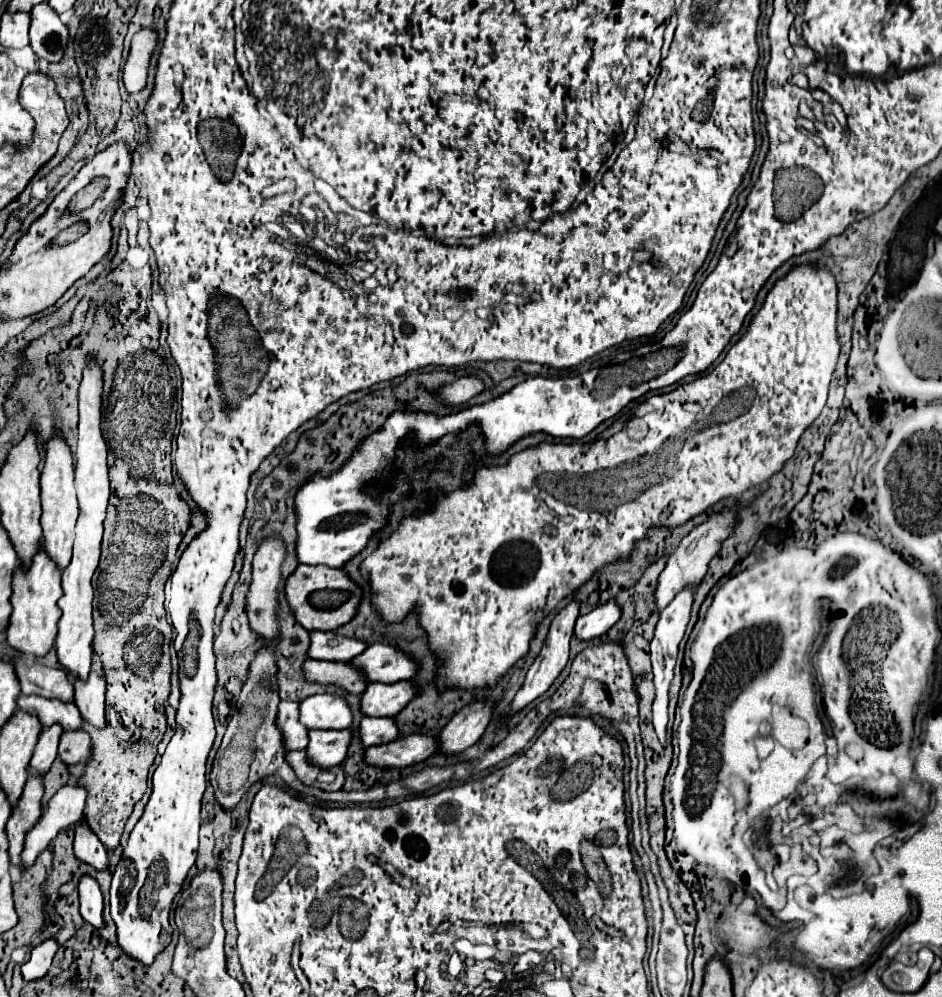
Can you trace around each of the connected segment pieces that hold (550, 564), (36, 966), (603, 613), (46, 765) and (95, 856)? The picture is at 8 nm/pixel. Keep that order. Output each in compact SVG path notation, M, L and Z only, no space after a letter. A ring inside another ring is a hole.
M802 265L802 267L798 267L796 271L790 271L784 279L780 279L776 285L774 285L774 289L768 293L768 297L766 297L766 301L764 301L764 307L758 311L758 315L752 319L752 323L750 323L750 327L748 327L748 331L746 331L746 335L736 343L736 345L732 345L730 347L730 351L728 351L728 355L724 357L724 361L722 363L718 363L710 373L706 373L706 375L702 375L702 377L696 377L692 383L686 383L686 385L680 385L680 389L678 391L670 391L670 393L662 393L662 395L652 395L650 399L646 399L644 403L640 403L640 413L644 413L644 407L648 407L648 433L640 439L640 441L634 441L634 439L630 439L628 437L628 433L626 433L626 429L624 429L624 423L614 423L600 439L596 439L592 445L586 445L586 443L570 443L570 445L564 445L564 443L542 443L540 447L536 447L536 449L526 449L526 451L522 451L522 453L518 453L518 455L514 455L514 457L510 457L510 461L508 461L508 465L504 465L504 467L490 467L490 469L484 469L484 467L480 467L478 471L476 471L476 477L474 477L474 481L466 487L466 489L460 489L460 491L454 491L452 495L448 495L446 499L442 499L442 501L438 501L436 503L436 509L434 511L428 511L428 513L424 513L424 515L418 515L418 517L408 517L408 519L404 519L402 521L402 525L400 525L400 529L398 529L398 533L394 533L394 535L390 535L384 543L380 543L378 545L378 549L362 563L362 569L366 571L366 573L370 573L370 579L372 579L372 605L382 613L382 617L386 619L386 621L402 621L404 619L404 615L408 615L410 611L412 611L412 607L418 611L418 619L420 619L420 625L426 629L426 633L428 633L428 637L430 637L430 645L432 645L432 651L436 653L436 655L440 655L442 659L444 659L444 665L438 669L438 687L458 687L458 689L472 689L472 687L490 687L490 685L496 685L496 681L520 659L520 657L524 657L526 653L528 653L528 647L530 647L530 639L532 639L532 635L534 635L534 629L536 629L536 623L542 619L542 615L544 615L544 607L548 605L548 609L546 611L550 611L550 609L554 609L554 605L558 605L564 597L570 597L584 581L588 581L590 577L592 577L592 573L598 569L598 567L602 567L602 565L606 565L606 563L612 563L612 561L616 561L616 559L624 559L624 561L628 561L630 559L630 551L632 551L632 547L634 547L634 543L636 541L640 541L644 535L646 535L646 531L648 531L648 527L652 527L652 525L666 525L666 527L678 527L678 525L682 525L682 523L686 523L690 517L694 517L694 515L698 515L698 513L704 513L710 505L714 505L714 503L718 503L720 499L724 499L724 497L740 497L746 489L750 489L750 487L754 487L754 485L758 485L758 483L764 483L764 481L768 481L774 473L778 473L780 469L782 469L782 465L794 455L794 449L796 449L796 443L798 443L798 439L800 439L800 435L804 433L804 429L820 415L820 411L822 411L822 407L826 405L826 397L828 397L828 385L830 385L830 377L832 377L832 373L834 373L834 367L836 367L836 361L838 361L838 355L840 355L840 343L838 343L838 333L836 333L836 281L834 281L834 275L830 273L830 271L816 271L816 269L812 269L812 267L806 267L806 265ZM686 403L698 403L700 405L700 411L698 413L692 413L692 411L680 411Z
M46 939L44 943L40 943L38 947L34 947L30 951L30 959L22 965L22 977L24 981L36 981L42 979L52 963L52 957L56 953L58 945L54 939Z
M616 599L606 601L604 605L598 605L588 615L580 615L576 621L574 635L578 639L596 639L602 633L606 633L618 619L620 619L620 607Z
M52 725L48 729L44 729L38 737L38 743L36 743L36 749L34 749L34 755L32 755L32 761L30 761L30 767L38 773L38 775L46 775L56 759L56 751L58 751L58 741L60 741L60 735L62 735L62 727L60 725Z
M84 825L76 827L74 855L76 859L88 863L96 871L102 871L108 867L108 851L104 851L104 845L100 843L100 839Z

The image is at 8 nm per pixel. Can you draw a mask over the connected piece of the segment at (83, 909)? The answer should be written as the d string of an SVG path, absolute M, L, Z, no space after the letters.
M88 875L82 877L78 889L80 889L80 915L94 929L102 929L104 927L104 915L102 915L104 901L102 901L102 893L100 893L96 879L92 879Z

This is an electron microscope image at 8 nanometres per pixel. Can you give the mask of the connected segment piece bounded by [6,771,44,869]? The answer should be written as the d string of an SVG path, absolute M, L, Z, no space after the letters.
M32 771L28 773L28 783L24 787L24 793L20 797L18 807L12 811L8 825L6 825L6 833L8 833L8 841L10 841L10 863L18 869L22 869L22 849L24 849L24 841L26 835L30 831L30 827L34 827L34 823L40 819L42 815L42 795L44 795L44 783L38 775L34 775Z

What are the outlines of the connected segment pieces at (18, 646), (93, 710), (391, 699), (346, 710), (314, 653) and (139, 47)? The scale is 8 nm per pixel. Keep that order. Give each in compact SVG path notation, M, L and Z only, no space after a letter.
M44 547L38 551L38 555L32 561L32 567L28 571L14 571L14 593L12 593L12 617L10 625L6 629L6 641L12 649L20 651L22 655L36 655L44 657L52 647L56 639L56 625L60 619L60 611L56 601L62 597L62 571L46 557Z
M94 669L88 681L80 681L80 679L74 681L74 705L78 707L82 719L98 729L106 727L104 693L106 693L106 683L102 669Z
M398 681L398 683L370 683L366 693L362 695L362 713L368 717L396 717L414 697L418 695L418 689L412 681Z
M320 693L300 703L300 721L310 729L346 729L352 723L352 711L346 697Z
M314 631L310 633L312 643L310 643L310 651L308 655L312 659L340 659L340 661L350 661L356 655L362 655L362 651L366 651L366 643L360 639L348 639L336 633L328 633L328 631Z
M144 27L134 35L130 55L122 69L122 83L128 93L138 93L146 87L148 65L156 45L158 45L158 31L154 27Z

